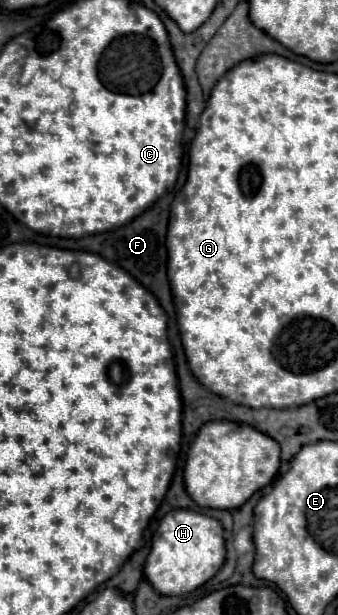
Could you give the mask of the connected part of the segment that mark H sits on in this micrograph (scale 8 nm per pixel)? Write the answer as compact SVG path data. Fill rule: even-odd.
M174 509L164 515L144 565L144 575L160 595L184 595L210 581L226 559L224 529L220 521L190 511Z

